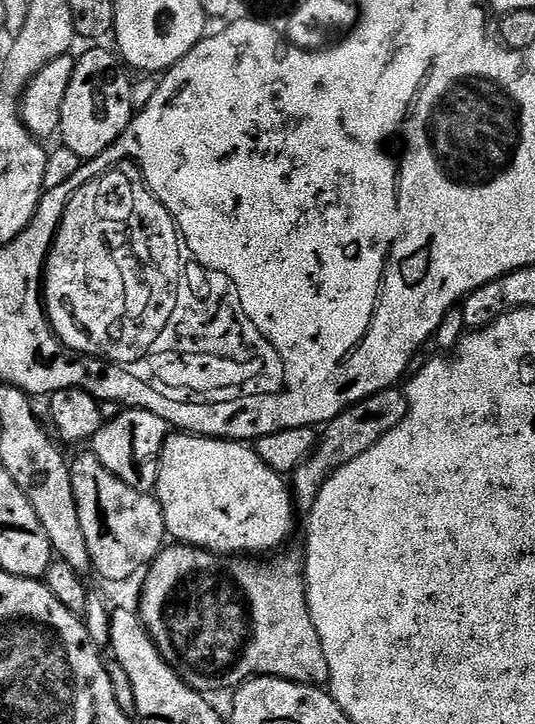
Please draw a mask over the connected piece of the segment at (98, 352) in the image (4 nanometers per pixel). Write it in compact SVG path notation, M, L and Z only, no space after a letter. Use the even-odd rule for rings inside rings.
M117 166L70 197L44 266L42 281L48 324L61 344L70 352L121 366L143 360L167 320L176 296L176 236L168 216L141 187L136 176L138 171L135 166Z

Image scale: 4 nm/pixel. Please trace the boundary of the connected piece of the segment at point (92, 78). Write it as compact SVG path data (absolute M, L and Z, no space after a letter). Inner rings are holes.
M92 46L88 53L82 55L76 61L76 69L70 78L70 86L66 90L66 102L62 102L62 118L58 133L63 147L69 148L74 154L80 156L81 161L92 160L102 150L106 150L118 139L126 129L134 115L132 111L132 86L133 81L128 80L129 73L122 67L121 61L111 51L100 48L104 46Z

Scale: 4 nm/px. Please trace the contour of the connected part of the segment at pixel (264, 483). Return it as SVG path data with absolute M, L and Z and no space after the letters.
M172 434L164 443L160 455L160 469L154 495L160 501L164 526L173 541L190 548L202 548L217 556L229 558L256 558L259 552L275 553L288 540L292 532L294 496L286 483L262 458L255 447L234 440L217 440L211 436Z

